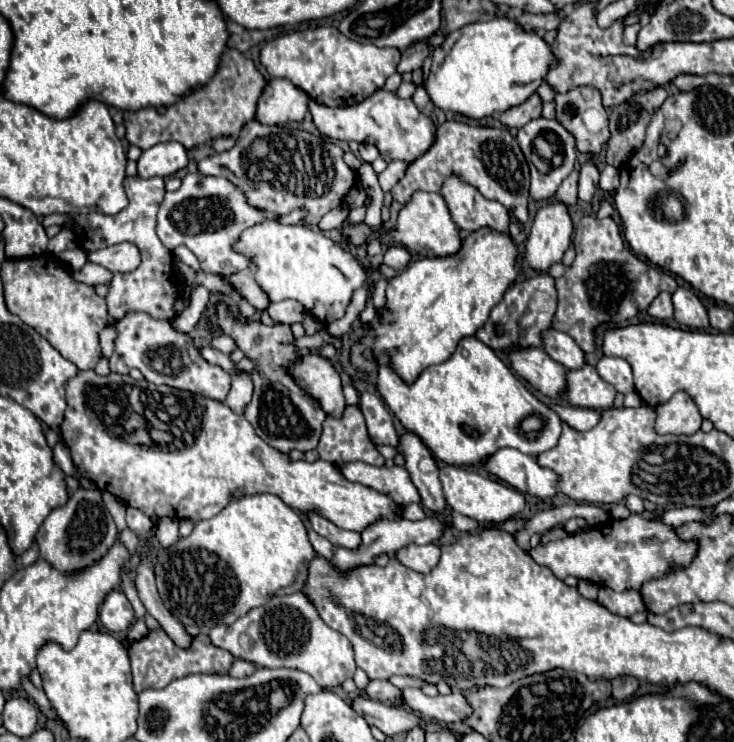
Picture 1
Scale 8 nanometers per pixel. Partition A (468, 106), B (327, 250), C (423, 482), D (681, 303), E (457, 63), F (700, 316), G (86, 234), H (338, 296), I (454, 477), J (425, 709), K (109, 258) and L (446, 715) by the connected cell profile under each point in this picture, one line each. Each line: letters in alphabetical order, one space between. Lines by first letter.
A E
B H
C
D F
G
I
J L
K

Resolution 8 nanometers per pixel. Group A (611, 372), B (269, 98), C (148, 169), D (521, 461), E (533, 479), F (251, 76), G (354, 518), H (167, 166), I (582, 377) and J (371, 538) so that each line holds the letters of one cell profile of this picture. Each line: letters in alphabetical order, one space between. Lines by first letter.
A
B
C H
D E
F
G
I
J

